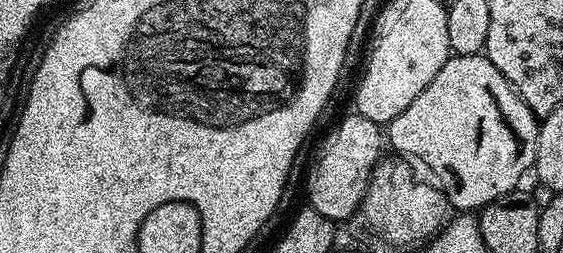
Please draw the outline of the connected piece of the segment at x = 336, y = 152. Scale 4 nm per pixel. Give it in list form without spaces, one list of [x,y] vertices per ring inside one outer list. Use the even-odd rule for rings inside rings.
[[[356,114],[343,117],[322,138],[317,157],[309,168],[309,177],[305,180],[305,192],[309,195],[308,207],[334,222],[352,221],[372,178],[373,168],[382,159],[381,144],[383,148],[382,125]]]

